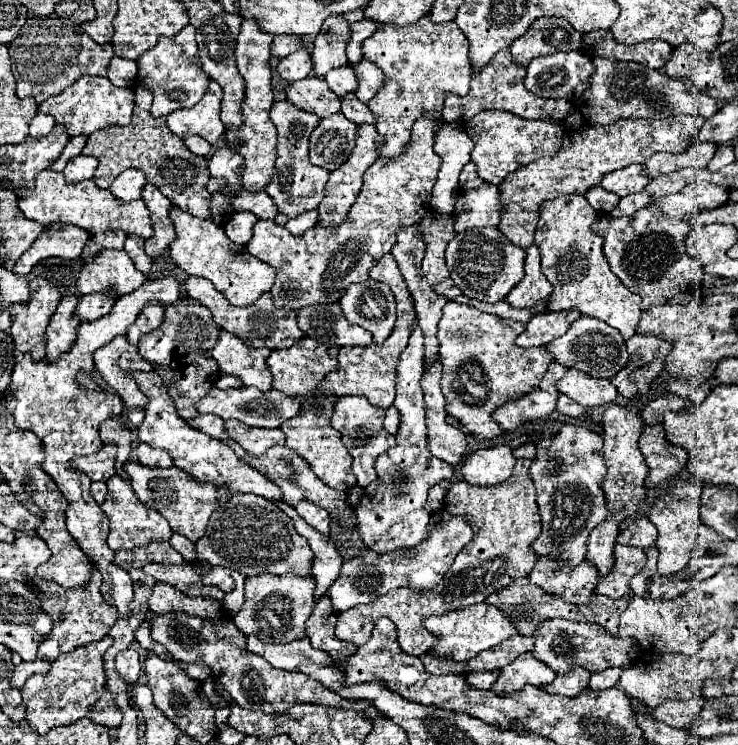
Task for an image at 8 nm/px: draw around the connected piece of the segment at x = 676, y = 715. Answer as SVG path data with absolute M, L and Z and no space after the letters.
M694 696L686 702L682 700L666 700L664 704L660 704L658 708L646 708L654 720L660 720L672 728L690 728L692 720L696 720L698 712L702 710L706 698L704 696Z

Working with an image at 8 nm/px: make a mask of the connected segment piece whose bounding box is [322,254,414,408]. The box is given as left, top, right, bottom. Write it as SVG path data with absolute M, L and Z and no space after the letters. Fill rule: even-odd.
M392 254L382 256L382 260L370 270L370 278L388 284L396 296L398 320L396 320L394 332L388 336L388 340L384 344L368 344L364 348L362 346L342 346L340 354L338 354L338 370L334 370L334 372L330 372L330 376L326 376L326 382L322 384L322 388L324 388L324 392L334 392L336 396L364 396L374 406L390 408L394 402L394 394L396 394L396 362L410 338L410 326L414 320L414 300L406 288L406 282L402 280L402 274L398 272L398 266L396 266Z

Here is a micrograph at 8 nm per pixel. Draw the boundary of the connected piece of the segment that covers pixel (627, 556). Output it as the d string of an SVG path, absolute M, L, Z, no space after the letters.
M616 544L614 556L616 556L616 564L614 564L610 576L604 576L598 582L596 592L616 600L622 596L632 596L630 580L646 566L646 554L640 548Z

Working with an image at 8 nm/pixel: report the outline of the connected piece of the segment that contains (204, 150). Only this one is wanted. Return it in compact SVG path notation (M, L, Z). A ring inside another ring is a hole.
M186 136L184 142L186 142L186 148L190 152L194 152L196 156L204 156L206 158L212 152L212 144L206 142L206 140L202 140L200 136Z

